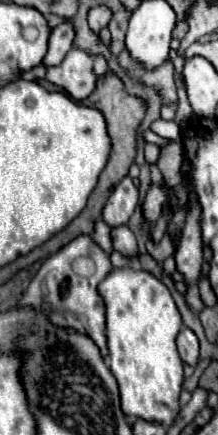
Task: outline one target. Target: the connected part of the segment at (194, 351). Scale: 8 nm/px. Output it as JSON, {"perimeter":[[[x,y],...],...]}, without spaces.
{"perimeter":[[[181,327],[181,333],[177,337],[177,351],[183,359],[183,363],[195,367],[197,359],[199,359],[199,341],[195,337],[195,333],[189,327]]]}

